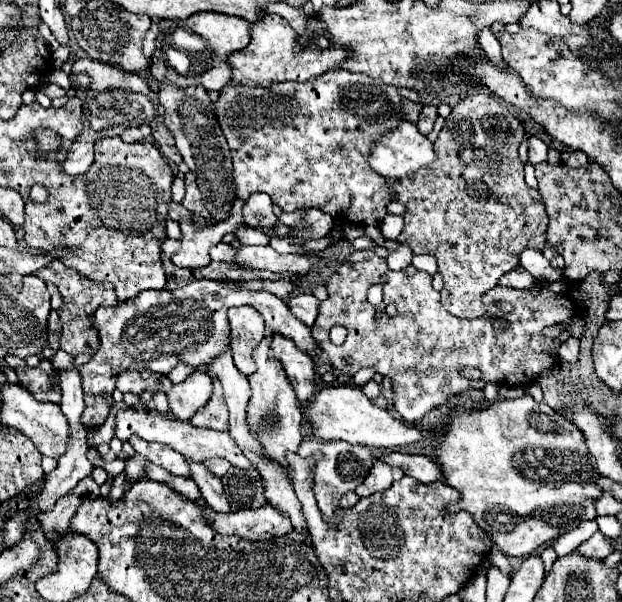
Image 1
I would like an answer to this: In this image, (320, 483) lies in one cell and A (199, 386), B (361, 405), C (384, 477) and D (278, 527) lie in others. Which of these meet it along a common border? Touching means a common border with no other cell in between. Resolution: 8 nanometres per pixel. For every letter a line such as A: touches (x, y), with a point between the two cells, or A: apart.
A: apart
B: touches (341, 440)
C: touches (366, 475)
D: apart

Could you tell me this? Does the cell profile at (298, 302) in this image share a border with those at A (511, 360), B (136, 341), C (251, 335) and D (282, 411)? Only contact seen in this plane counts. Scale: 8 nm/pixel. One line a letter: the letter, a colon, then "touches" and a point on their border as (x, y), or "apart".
A: touches (317, 315)
B: touches (296, 315)
C: apart
D: apart

